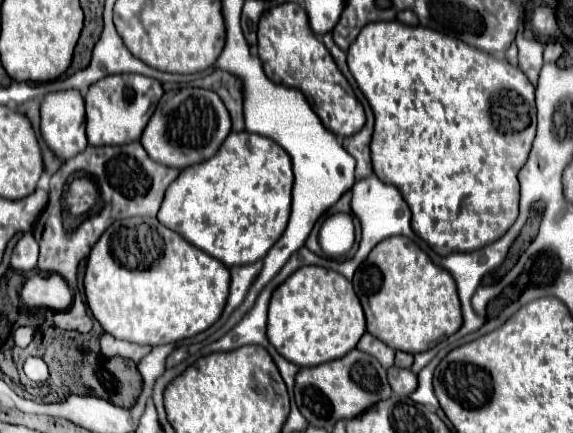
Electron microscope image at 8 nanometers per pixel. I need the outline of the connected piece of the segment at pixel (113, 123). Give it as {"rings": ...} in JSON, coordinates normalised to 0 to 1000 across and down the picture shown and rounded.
{"rings":[[[199,171],[164,189],[150,217],[150,309],[161,337],[223,333],[244,319],[283,226],[283,194],[248,171]]]}

